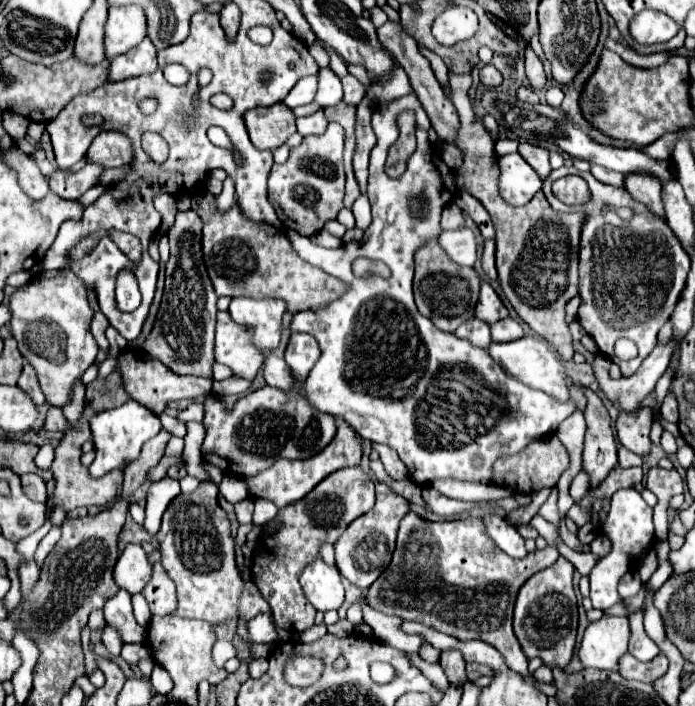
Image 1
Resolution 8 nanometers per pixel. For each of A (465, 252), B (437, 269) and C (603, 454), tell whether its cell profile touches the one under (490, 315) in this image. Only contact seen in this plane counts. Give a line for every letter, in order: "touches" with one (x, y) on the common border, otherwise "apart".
A: apart
B: touches (478, 297)
C: apart

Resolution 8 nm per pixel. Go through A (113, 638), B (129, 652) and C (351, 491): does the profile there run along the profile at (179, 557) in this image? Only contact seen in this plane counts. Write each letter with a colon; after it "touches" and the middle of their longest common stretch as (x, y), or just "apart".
A: apart
B: apart
C: touches (262, 596)

